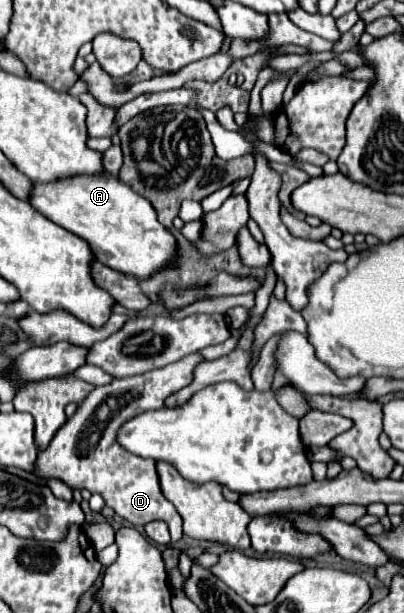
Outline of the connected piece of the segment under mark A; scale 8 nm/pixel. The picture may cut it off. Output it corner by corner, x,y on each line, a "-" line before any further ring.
73,175
51,183
33,183
29,205
53,223
85,239
103,265
137,279
149,279
175,257
175,237
157,221
151,203
137,195
117,175

